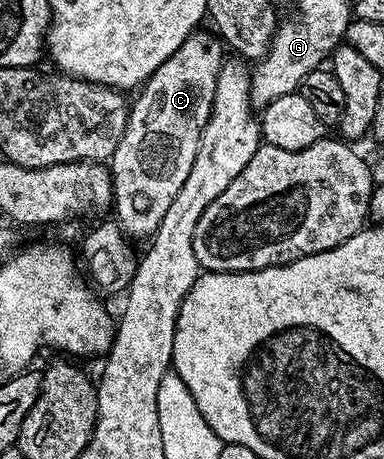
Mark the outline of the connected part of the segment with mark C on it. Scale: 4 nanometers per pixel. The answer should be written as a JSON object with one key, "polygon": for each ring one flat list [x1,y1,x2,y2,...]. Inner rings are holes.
{"polygon":[[198,29,189,35,179,49,155,73,145,80,136,92,137,100,132,100,127,117,127,125,119,145,111,160,113,176,112,210,117,210,115,222,130,240,148,240,157,231,159,221,163,221,163,213,171,206,171,201,179,189,183,189,183,181,187,181,187,173,191,173,191,165,195,165,195,153,199,149,199,141,207,121,211,117,211,109,215,101,215,85,219,81,221,64,227,58,226,48,220,38,208,30]]}

